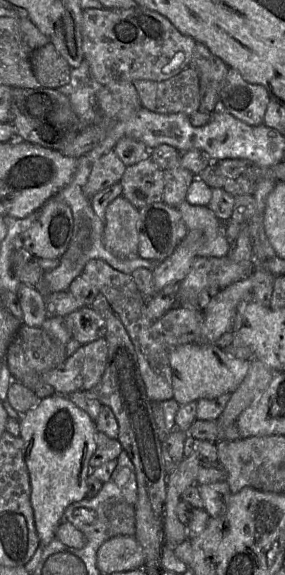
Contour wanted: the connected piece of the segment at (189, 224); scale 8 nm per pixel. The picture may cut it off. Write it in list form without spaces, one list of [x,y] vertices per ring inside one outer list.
[[[186,200],[177,206],[188,230],[198,229],[203,233],[203,244],[197,256],[224,257],[230,243],[225,236],[225,223],[220,221],[207,206],[195,206]]]

